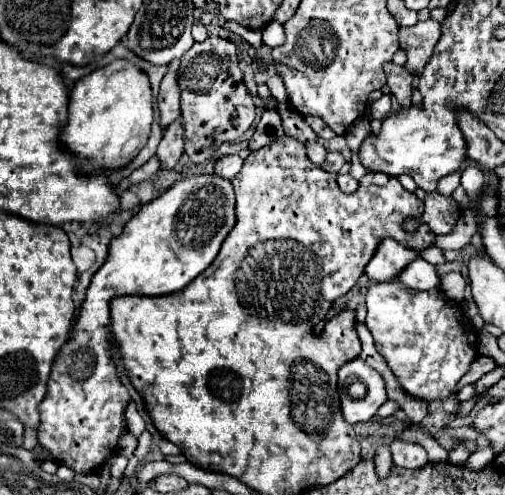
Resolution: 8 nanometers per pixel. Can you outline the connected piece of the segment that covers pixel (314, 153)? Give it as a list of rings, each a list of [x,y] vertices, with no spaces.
[[[313,143],[313,145],[305,145],[305,147],[307,147],[307,155],[309,155],[309,159],[311,159],[317,167],[321,167],[321,165],[325,163],[325,157],[327,157],[325,147],[323,147],[321,143]]]

